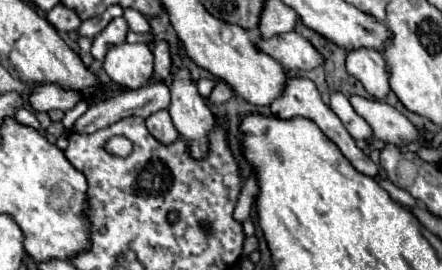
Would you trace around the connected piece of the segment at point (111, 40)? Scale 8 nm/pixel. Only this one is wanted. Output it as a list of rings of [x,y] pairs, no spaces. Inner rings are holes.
[[[114,18],[92,42],[92,56],[96,60],[104,60],[104,54],[110,46],[114,44],[122,44],[126,40],[126,32],[128,32],[128,24],[124,18]]]

